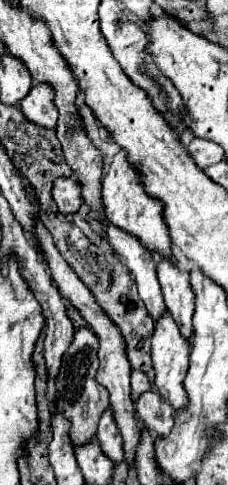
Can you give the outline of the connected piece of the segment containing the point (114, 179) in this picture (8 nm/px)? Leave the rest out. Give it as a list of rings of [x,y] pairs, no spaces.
[[[120,150],[114,156],[114,160],[108,168],[108,174],[102,178],[102,202],[106,208],[106,218],[112,224],[116,224],[124,232],[136,236],[148,250],[158,252],[164,258],[172,258],[168,226],[164,222],[164,206],[160,204],[158,198],[152,198],[146,194],[140,170],[136,168],[136,164],[128,162],[124,150]]]

